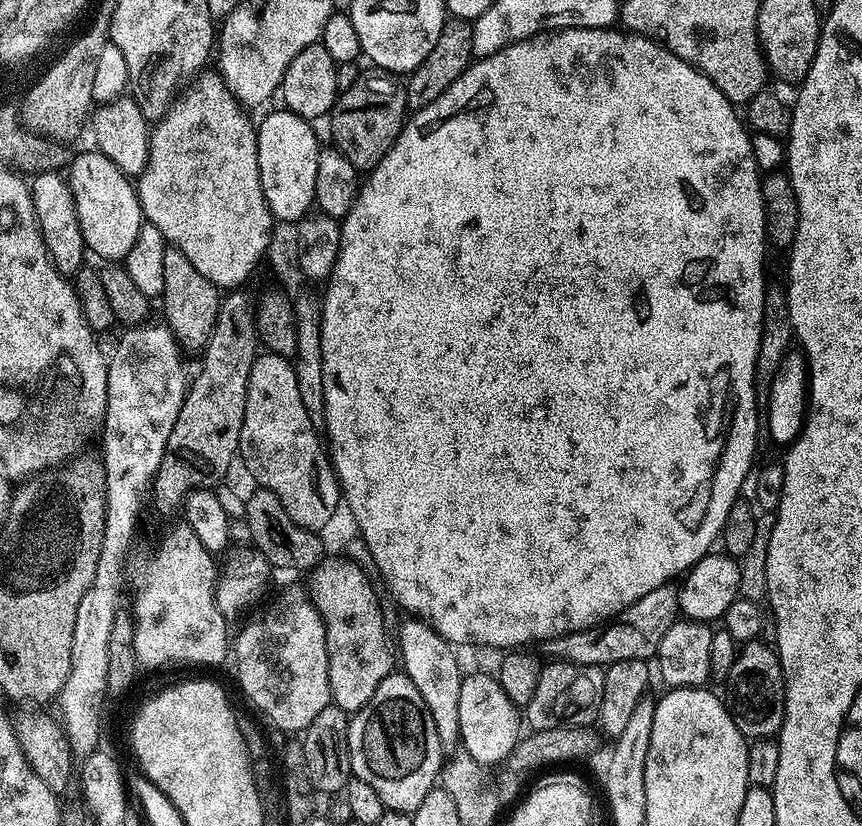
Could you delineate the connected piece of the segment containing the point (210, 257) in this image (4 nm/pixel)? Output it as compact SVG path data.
M215 71L197 75L195 84L196 88L189 87L151 133L148 166L138 177L140 210L147 223L162 230L171 247L180 248L186 258L190 258L194 270L198 270L202 278L221 290L236 290L244 286L260 260L262 264L274 227L274 217L262 194L258 174L257 125L254 120L252 124L248 117L251 115L236 101L224 79Z

